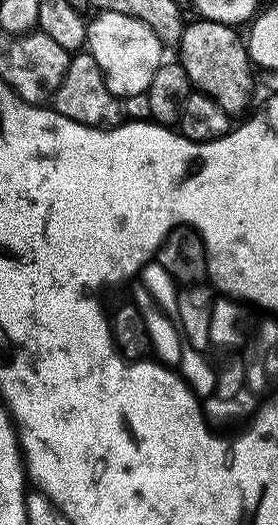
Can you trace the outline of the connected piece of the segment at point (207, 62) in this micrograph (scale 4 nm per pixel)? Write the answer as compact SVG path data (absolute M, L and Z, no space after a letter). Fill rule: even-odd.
M195 18L195 23L187 22L182 29L180 41L176 44L177 58L188 73L191 88L202 92L227 112L237 117L250 103L256 88L256 71L250 61L243 36L228 24Z

